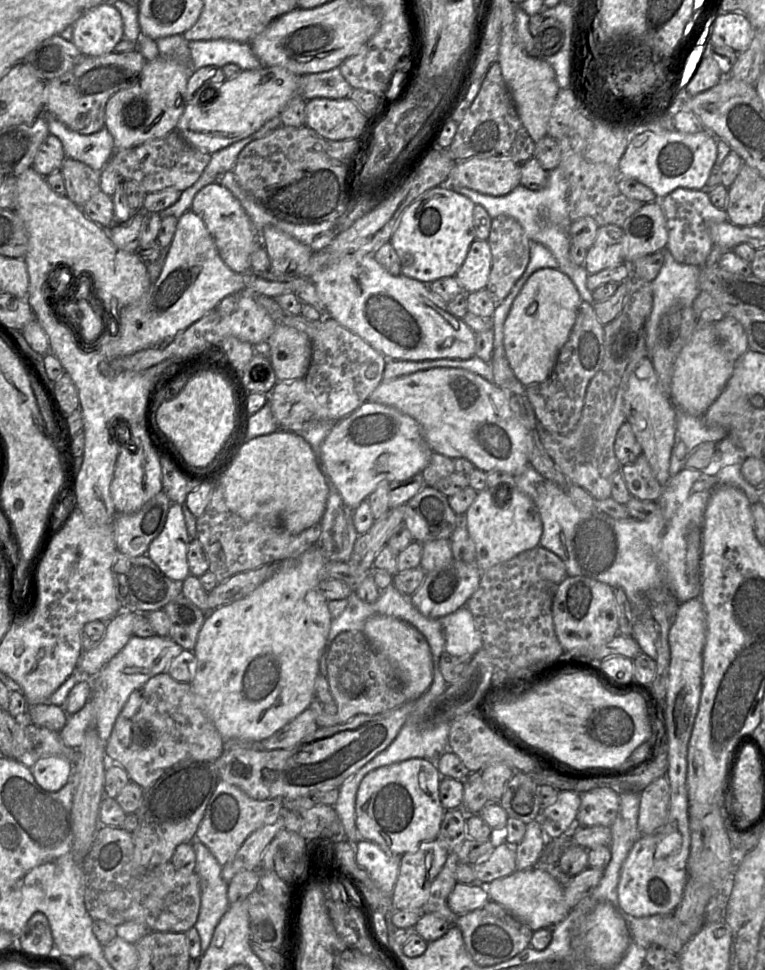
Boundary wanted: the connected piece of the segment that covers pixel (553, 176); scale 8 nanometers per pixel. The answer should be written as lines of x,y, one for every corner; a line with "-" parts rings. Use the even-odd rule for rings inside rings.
559,167
548,171
547,186
540,191
530,190
520,184
504,196
490,196
466,187
452,186
451,188
466,196
474,204
485,208
492,219
499,215
508,215
516,219
531,242
538,242
551,251
558,263
558,269
570,278
581,300
590,304
594,302
592,292
587,287
589,274
584,266
575,265
569,256
569,229
572,221
568,213
568,179
-
542,211
547,211
547,217
542,216

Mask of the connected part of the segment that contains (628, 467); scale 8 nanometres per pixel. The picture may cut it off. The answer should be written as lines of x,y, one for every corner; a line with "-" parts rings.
640,455
634,462
621,466
626,486
632,497
657,501
663,486
656,479
645,456

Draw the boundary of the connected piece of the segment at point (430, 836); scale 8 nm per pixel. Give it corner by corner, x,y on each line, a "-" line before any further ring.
410,758
370,771
362,779
355,801
355,822
361,837
399,857
423,841
435,840
445,813
439,797
441,778
435,760
423,758

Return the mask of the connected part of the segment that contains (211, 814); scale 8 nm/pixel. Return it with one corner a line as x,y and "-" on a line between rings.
219,779
196,830
195,839
204,844
223,866
233,859
252,832
277,820
282,806
283,799
255,800
238,787

